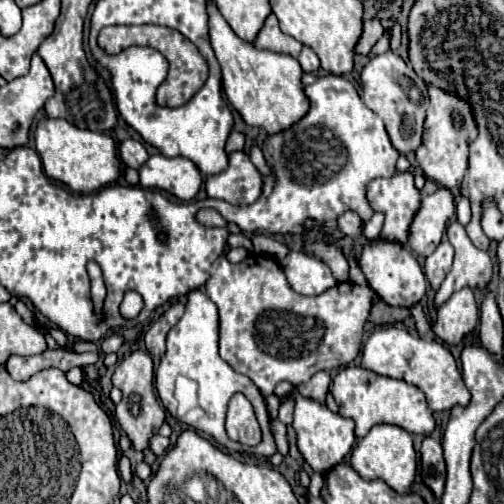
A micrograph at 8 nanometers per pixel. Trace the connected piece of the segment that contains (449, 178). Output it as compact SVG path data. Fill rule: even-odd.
M428 84L428 96L430 104L424 122L424 138L422 148L416 150L416 158L426 178L438 182L444 188L456 188L462 184L464 172L468 168L470 144L478 138L478 124L472 112L472 104L456 92L440 90L434 84Z

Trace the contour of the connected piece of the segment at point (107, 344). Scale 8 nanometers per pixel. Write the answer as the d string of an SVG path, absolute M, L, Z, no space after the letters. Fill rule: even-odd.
M110 334L104 342L102 342L102 352L104 354L110 354L110 352L116 352L124 342L124 336L122 334Z

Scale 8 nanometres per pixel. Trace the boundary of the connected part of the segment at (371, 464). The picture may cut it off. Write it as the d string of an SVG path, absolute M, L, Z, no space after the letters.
M390 424L374 426L364 438L358 438L350 456L350 466L364 480L382 480L398 494L406 494L416 474L416 452L414 452L412 436L398 426L390 426Z

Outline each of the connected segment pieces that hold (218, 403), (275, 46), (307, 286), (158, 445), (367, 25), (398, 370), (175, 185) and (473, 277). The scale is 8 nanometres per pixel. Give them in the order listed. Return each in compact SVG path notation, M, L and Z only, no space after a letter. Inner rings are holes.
M192 290L186 296L186 312L178 320L178 324L170 330L168 342L166 342L166 354L162 356L160 366L156 370L156 390L158 390L158 396L160 396L162 404L164 404L164 408L172 416L178 418L178 414L176 414L176 398L174 398L174 378L176 378L176 384L181 384L181 382L198 382L200 407L198 406L189 412L196 412L196 416L204 416L204 412L206 412L208 418L210 418L210 420L204 420L202 424L188 424L188 426L210 434L216 442L220 442L222 446L226 446L232 452L248 452L248 454L264 456L264 458L270 458L272 454L276 454L278 448L276 448L276 442L274 442L272 424L270 424L272 420L270 420L270 414L268 414L268 408L266 408L266 400L264 400L264 396L260 394L260 390L256 388L256 384L250 378L234 372L232 366L218 356L218 318L216 318L216 306L200 290ZM236 392L244 392L244 396L248 396L248 400L254 406L256 418L260 422L262 442L256 444L256 446L244 446L244 444L232 442L228 438L228 434L226 434L226 428L224 428L226 410L228 410L230 398Z
M270 14L264 22L264 28L258 32L254 48L270 50L270 52L276 52L276 54L288 54L292 58L298 58L302 44L298 40L282 34L282 30L278 28L278 18L274 14Z
M290 252L282 260L282 268L290 286L304 296L322 294L338 282L324 262L316 262L316 258L308 258L304 252Z
M156 434L156 436L152 438L152 442L150 442L150 450L152 450L156 456L162 456L168 448L170 448L170 440L164 438L164 436L160 436L160 434Z
M378 18L364 20L364 34L362 34L360 42L356 44L356 52L358 54L368 54L372 50L372 46L382 38L382 34L384 34L384 28L382 28Z
M382 328L374 332L364 344L362 366L380 376L400 378L406 380L408 384L418 386L426 394L428 406L434 412L452 410L454 406L468 406L470 402L468 388L450 350L434 340L422 340L400 328Z
M164 154L150 156L150 160L138 170L140 184L144 188L158 188L174 194L176 198L190 202L196 198L202 176L198 166L188 158L168 158Z
M450 222L448 238L456 250L454 266L434 294L436 308L440 308L454 294L454 290L462 290L466 286L472 290L484 290L492 280L492 260L488 252L470 242L460 222Z

